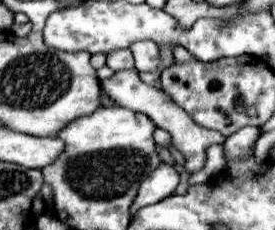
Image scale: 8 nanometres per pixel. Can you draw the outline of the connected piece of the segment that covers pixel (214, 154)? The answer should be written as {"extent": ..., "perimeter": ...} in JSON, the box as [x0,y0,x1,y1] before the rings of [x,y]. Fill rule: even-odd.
{"extent":[190,145,226,185],"perimeter":[[[210,145],[208,151],[206,151],[208,159],[206,159],[206,165],[202,171],[190,175],[190,185],[196,185],[196,183],[206,183],[210,181],[212,177],[220,175],[220,171],[224,171],[226,167],[226,157],[224,157],[224,147],[222,145]]]}

